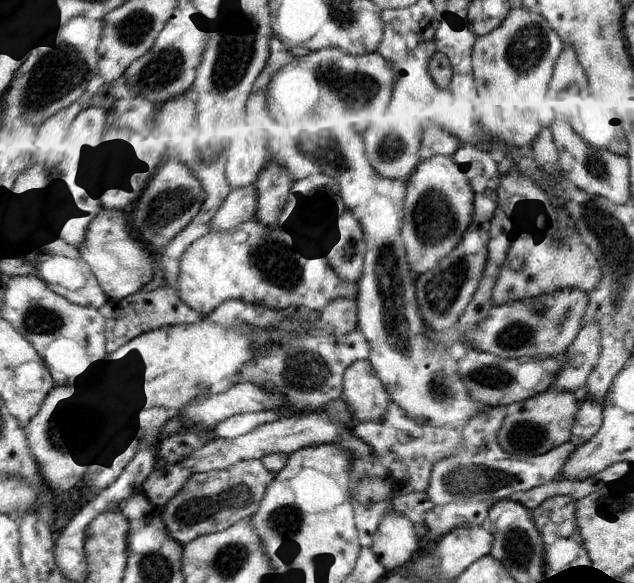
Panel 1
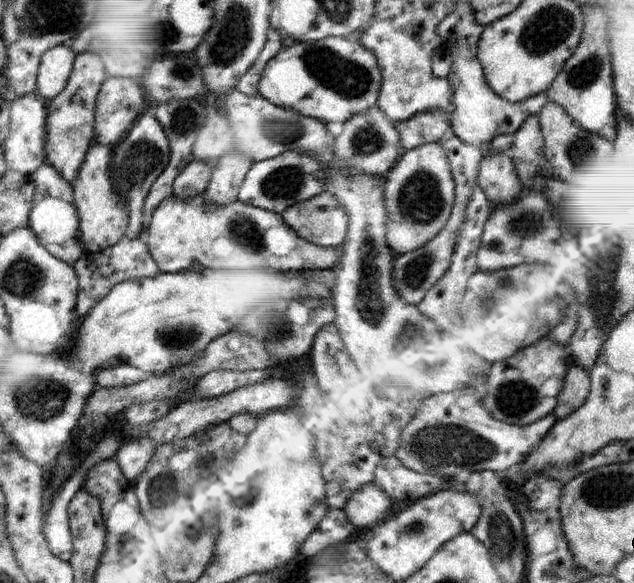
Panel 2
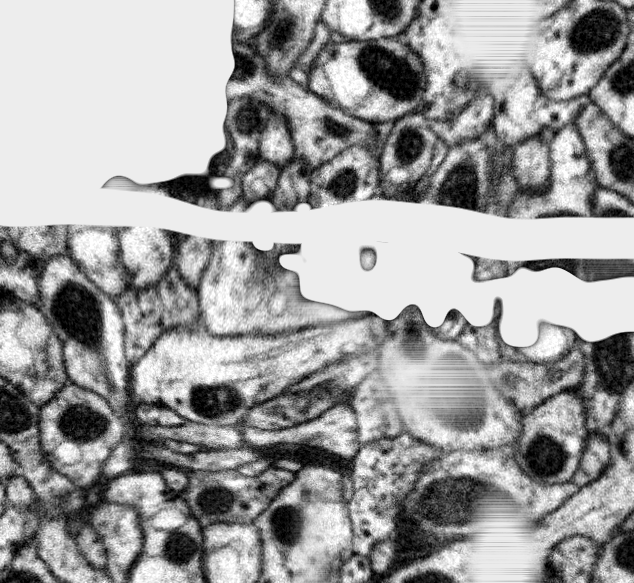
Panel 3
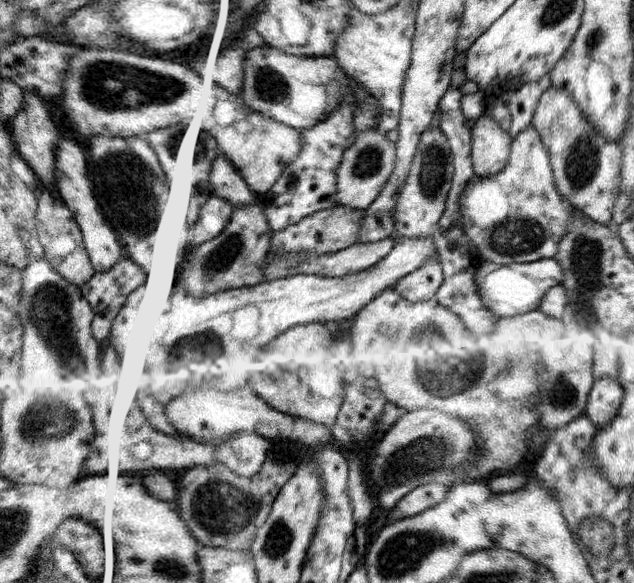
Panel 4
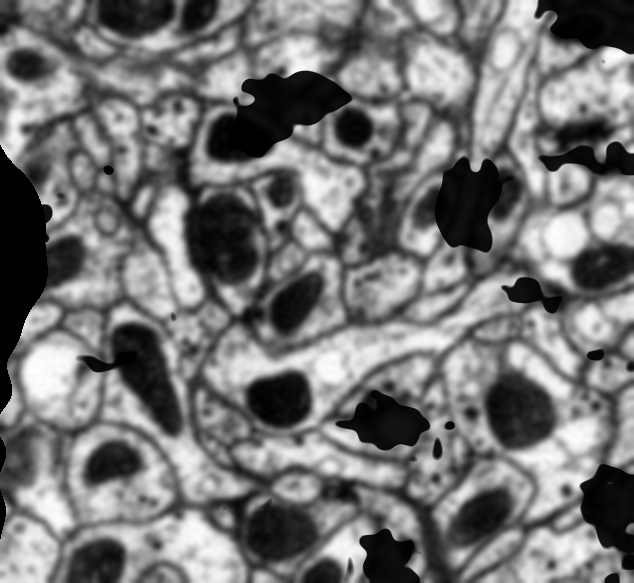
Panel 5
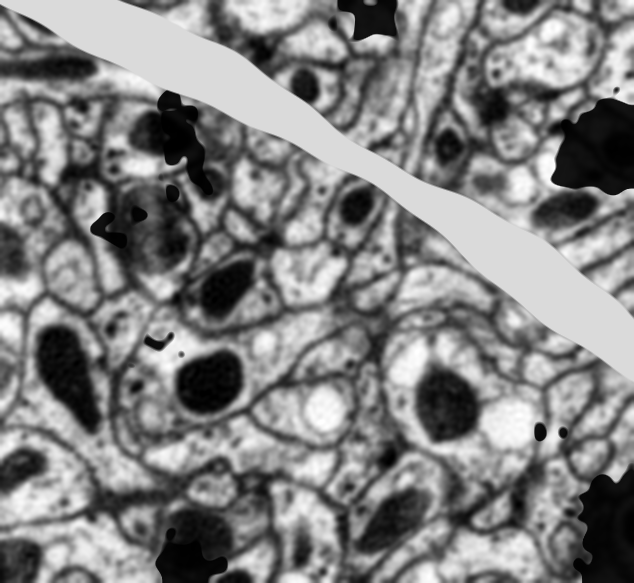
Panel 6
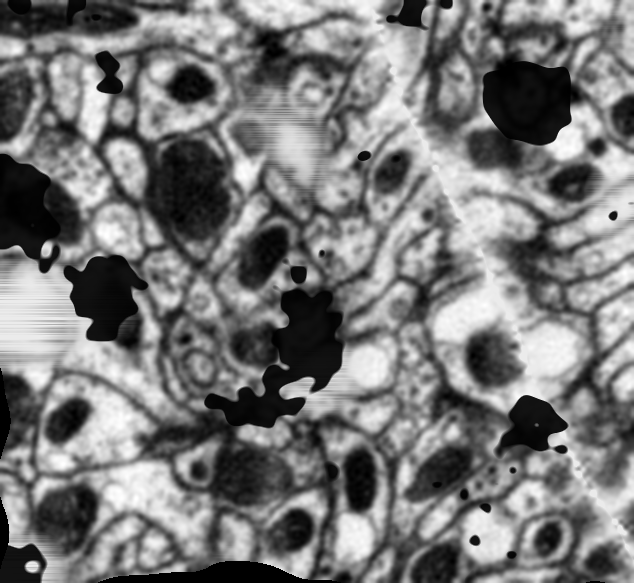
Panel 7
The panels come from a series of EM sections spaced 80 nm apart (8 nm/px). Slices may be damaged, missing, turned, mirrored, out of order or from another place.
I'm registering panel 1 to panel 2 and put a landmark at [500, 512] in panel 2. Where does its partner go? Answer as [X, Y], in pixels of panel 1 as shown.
[520, 531]

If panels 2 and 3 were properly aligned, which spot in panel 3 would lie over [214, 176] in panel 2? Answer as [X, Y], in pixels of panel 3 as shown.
[284, 174]

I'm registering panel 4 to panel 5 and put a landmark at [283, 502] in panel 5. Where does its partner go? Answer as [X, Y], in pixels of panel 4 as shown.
[230, 471]

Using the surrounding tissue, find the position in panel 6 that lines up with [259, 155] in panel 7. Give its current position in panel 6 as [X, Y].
[220, 199]

